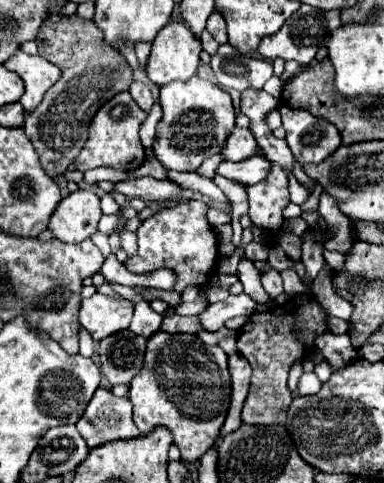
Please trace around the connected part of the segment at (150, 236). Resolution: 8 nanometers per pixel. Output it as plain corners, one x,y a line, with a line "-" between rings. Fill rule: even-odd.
191,199
175,207
157,211
153,217
145,219
137,229
139,249
133,257
125,261
131,273
147,273
159,267
169,267
177,273
175,291
183,291
185,285
193,283
197,287
205,285
209,273
215,271
217,263
217,233
203,215
203,201

